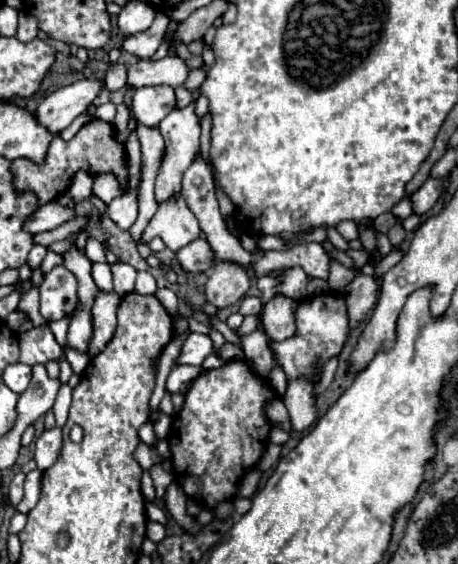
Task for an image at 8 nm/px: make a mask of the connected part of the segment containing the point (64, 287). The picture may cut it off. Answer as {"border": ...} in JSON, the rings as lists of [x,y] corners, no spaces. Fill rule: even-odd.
{"border":[[[54,267],[40,285],[40,313],[48,321],[62,319],[78,303],[78,283],[70,283],[66,267]]]}

